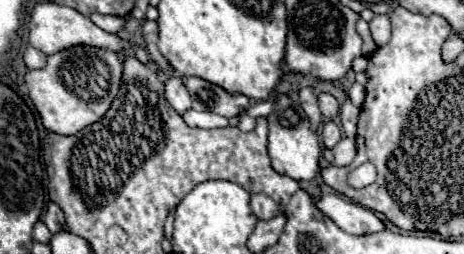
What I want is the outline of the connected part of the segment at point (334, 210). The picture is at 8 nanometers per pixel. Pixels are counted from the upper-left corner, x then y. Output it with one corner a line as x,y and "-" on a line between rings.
336,194
330,196
322,196
316,206
328,216
332,218
344,232
354,234
354,236
364,236
364,234
374,234
384,230
384,222
368,208
354,204
350,200
344,200

